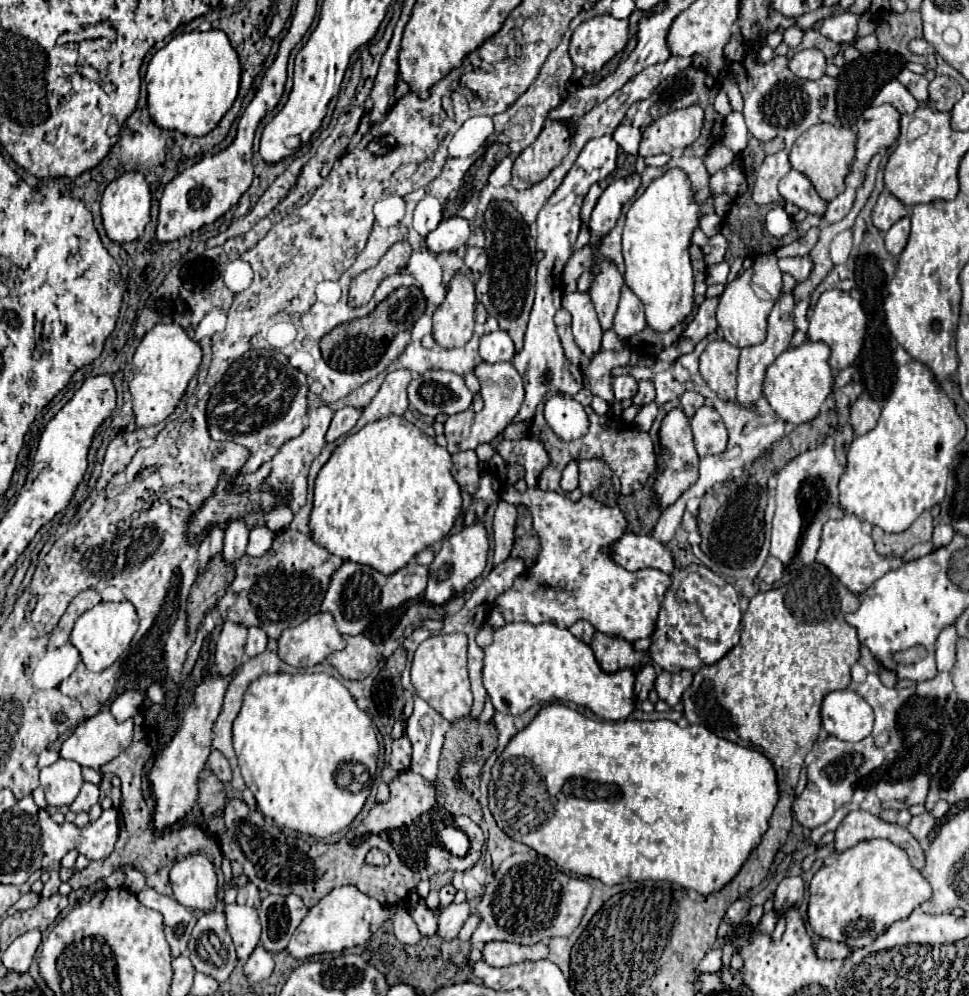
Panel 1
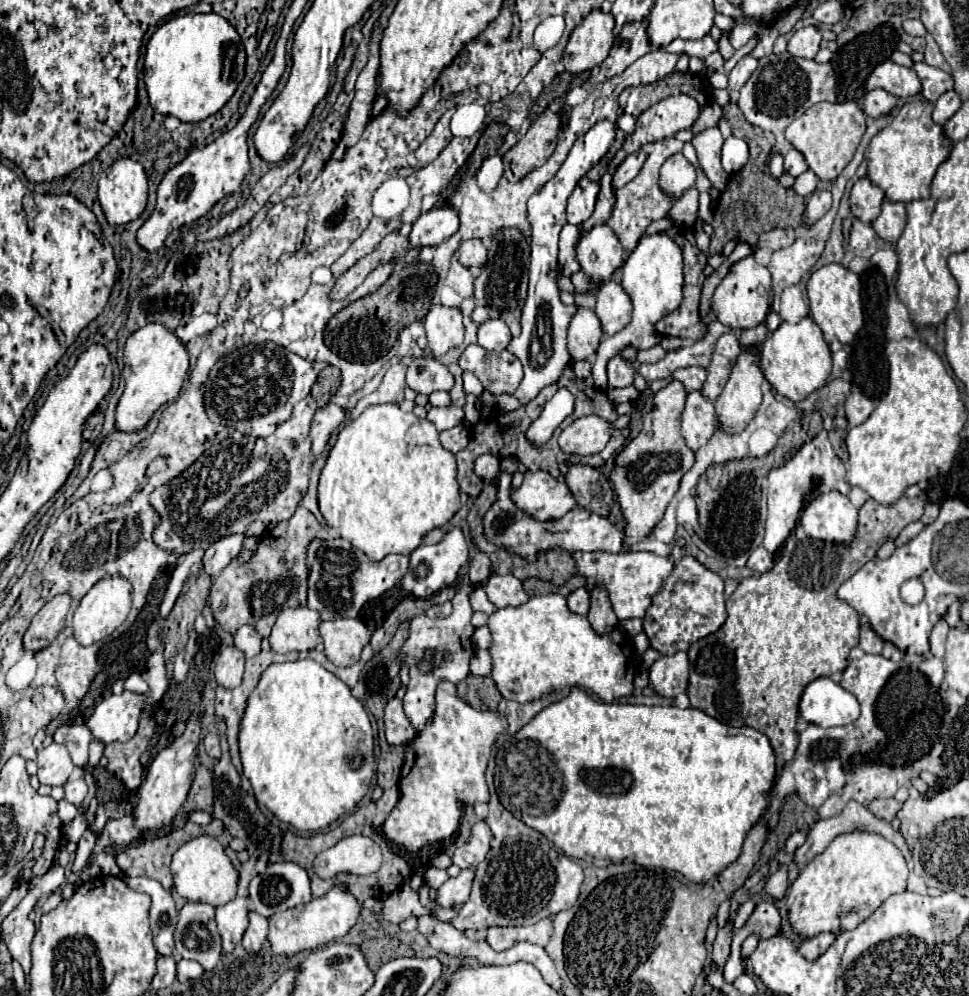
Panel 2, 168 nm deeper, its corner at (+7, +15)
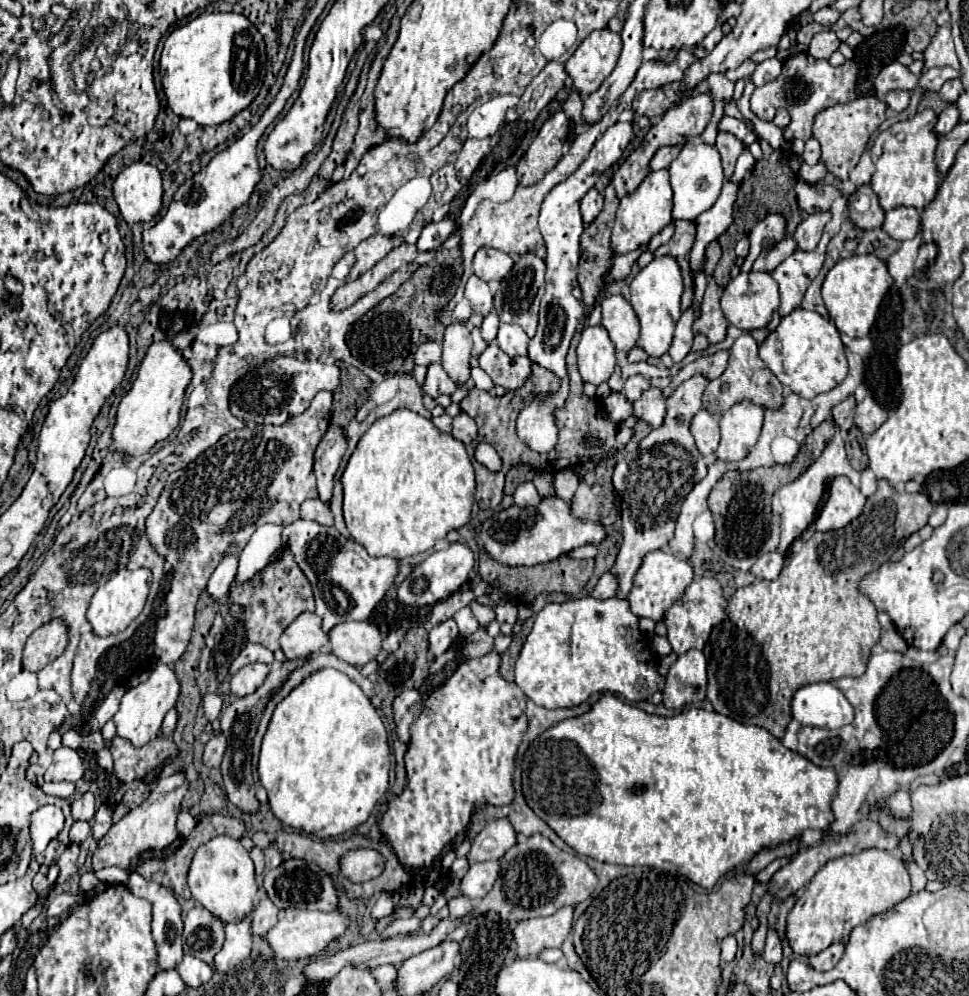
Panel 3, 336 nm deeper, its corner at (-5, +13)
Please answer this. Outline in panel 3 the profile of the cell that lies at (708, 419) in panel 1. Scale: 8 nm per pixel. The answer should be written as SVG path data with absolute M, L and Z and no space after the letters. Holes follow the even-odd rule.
M700 409L692 419L690 431L696 439L698 451L704 457L710 457L720 443L720 429L718 429L718 421L714 419L714 415L710 415L706 409Z

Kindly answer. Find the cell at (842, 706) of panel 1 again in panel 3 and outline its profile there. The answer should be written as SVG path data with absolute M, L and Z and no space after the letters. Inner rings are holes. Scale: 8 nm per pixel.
M812 683L792 695L792 719L800 725L840 729L854 721L854 711L834 683Z

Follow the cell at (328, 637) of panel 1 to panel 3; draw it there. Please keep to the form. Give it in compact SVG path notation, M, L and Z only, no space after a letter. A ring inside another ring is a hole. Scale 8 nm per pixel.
M304 613L294 619L282 633L280 643L286 659L306 657L326 645L328 637L322 631L322 619L316 613Z

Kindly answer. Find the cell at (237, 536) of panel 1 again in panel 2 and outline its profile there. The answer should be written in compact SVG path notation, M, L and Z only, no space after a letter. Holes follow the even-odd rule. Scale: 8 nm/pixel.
M242 533L226 535L226 537L214 541L206 549L204 559L202 559L202 565L204 565L206 573L216 577L224 569L224 565L228 565L228 561L232 561L232 557L236 557L240 553L242 543L244 543L244 535Z

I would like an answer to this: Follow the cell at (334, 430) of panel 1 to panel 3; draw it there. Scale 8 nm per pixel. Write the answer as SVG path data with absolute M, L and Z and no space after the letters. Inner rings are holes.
M330 425L314 453L314 475L318 481L318 497L324 503L328 503L332 499L334 475L340 467L344 453L346 453L344 431L340 427Z

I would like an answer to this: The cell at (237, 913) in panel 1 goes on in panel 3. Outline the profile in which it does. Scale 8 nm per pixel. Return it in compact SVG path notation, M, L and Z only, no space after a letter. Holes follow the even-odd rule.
M246 917L240 923L228 923L226 925L226 941L224 941L222 949L216 953L212 969L216 973L226 973L228 969L234 969L250 955L250 947L252 947L250 917Z

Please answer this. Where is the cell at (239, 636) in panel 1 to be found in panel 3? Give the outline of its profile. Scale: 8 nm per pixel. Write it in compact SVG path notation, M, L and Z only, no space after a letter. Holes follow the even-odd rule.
M252 663L252 665L246 665L242 667L234 677L232 677L232 693L236 697L244 697L244 695L250 695L254 693L266 679L268 675L268 665L264 663Z

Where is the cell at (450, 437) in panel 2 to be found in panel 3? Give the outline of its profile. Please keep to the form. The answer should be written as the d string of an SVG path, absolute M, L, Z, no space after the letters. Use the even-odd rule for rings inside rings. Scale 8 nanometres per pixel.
M460 413L452 419L452 437L454 439L468 445L476 439L476 435L478 435L478 427L476 427L476 421L470 415Z

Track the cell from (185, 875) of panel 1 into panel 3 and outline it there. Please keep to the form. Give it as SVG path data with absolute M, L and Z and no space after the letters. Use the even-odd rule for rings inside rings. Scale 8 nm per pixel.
M226 835L214 837L206 845L198 847L188 873L188 885L192 897L198 903L202 903L222 923L236 923L250 915L254 909L252 897L258 891L255 867L248 851L242 847L240 841Z

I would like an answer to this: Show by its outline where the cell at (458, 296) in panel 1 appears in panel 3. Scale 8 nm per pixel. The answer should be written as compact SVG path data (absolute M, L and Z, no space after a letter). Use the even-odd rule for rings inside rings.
M460 323L448 325L442 341L442 367L458 387L470 379L470 351L470 329Z

